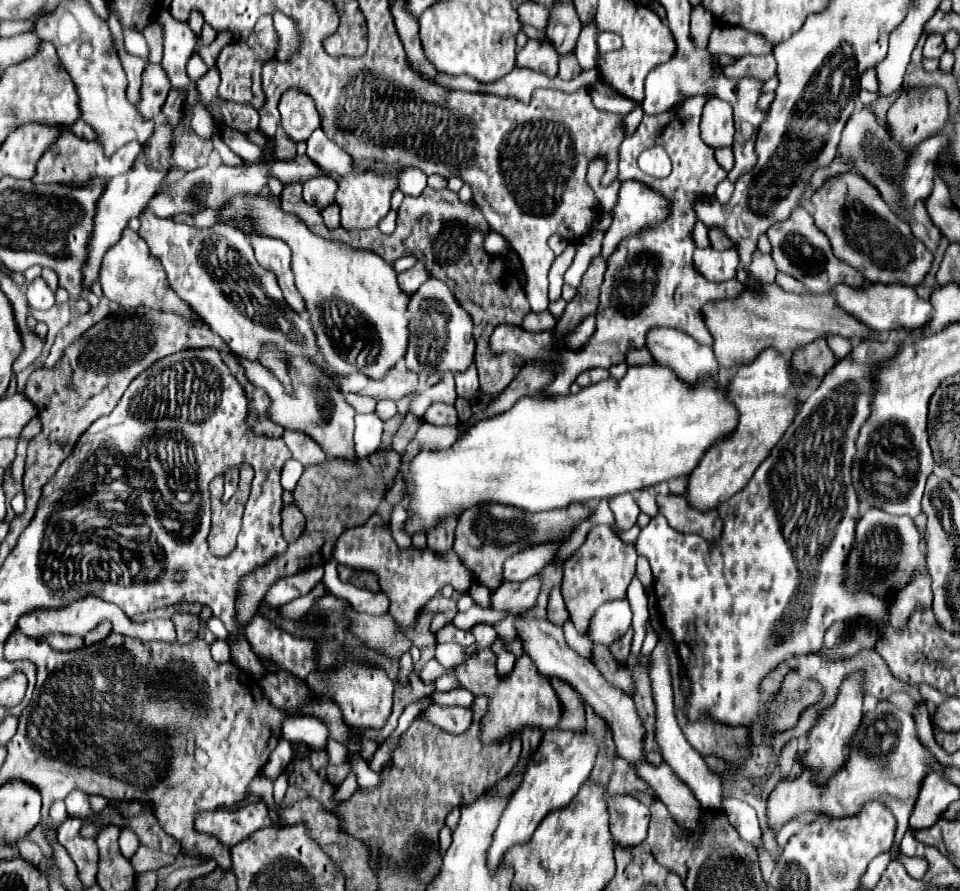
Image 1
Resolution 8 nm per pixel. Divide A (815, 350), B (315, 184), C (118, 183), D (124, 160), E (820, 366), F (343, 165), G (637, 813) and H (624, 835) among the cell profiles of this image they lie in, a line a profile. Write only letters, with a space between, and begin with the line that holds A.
A E
B
C
D
F
G H

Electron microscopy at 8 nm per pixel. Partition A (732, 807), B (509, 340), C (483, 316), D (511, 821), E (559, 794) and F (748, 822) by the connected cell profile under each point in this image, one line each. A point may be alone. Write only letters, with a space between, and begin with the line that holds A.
A F
B
C
D E

